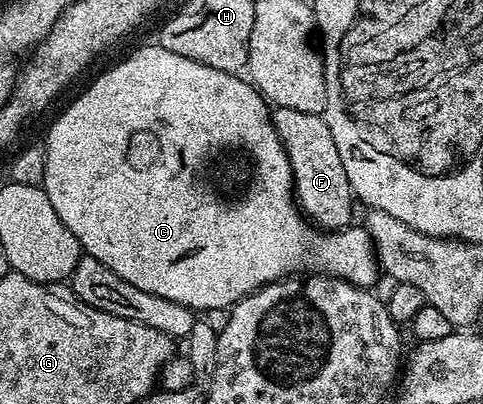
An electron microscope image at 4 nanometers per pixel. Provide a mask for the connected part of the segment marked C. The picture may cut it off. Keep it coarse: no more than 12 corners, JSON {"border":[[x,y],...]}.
{"border":[[144,47],[48,131],[85,255],[194,313],[375,288],[247,78]]}

